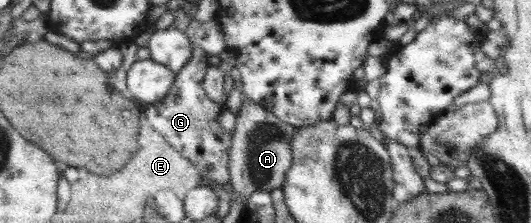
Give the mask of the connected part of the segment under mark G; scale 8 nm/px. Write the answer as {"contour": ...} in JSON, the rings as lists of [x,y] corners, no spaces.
{"contour":[[[193,45],[190,61],[176,74],[176,79],[170,91],[159,102],[148,104],[143,112],[146,119],[150,119],[152,127],[166,138],[178,153],[196,164],[200,179],[208,179],[224,186],[230,183],[228,150],[232,144],[232,135],[217,121],[218,116],[226,107],[214,103],[205,93],[203,79],[210,67],[208,53]]]}

